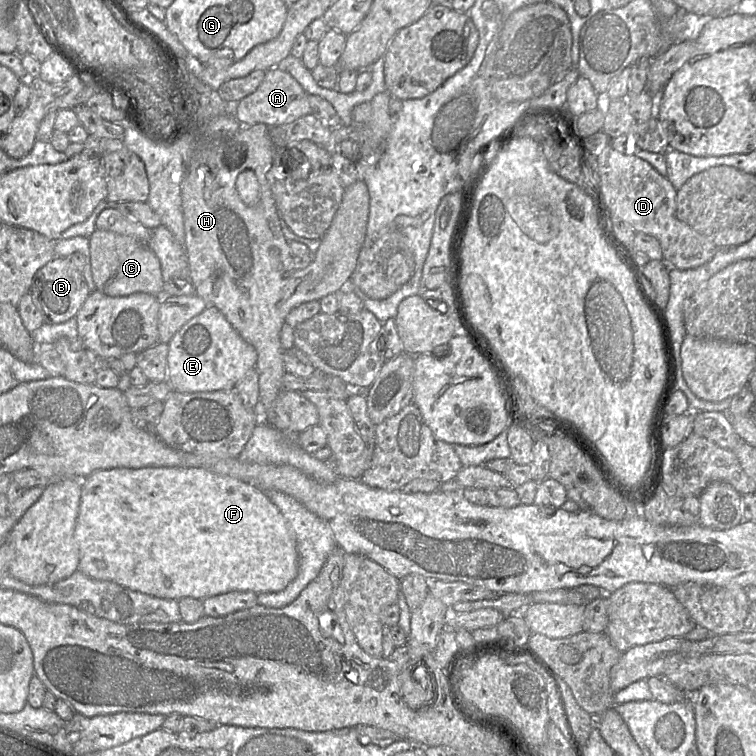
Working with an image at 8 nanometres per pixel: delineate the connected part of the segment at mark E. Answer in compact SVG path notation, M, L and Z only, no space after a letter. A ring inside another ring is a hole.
M208 305L199 315L184 324L168 342L167 382L172 389L180 393L229 391L244 377L246 372L255 367L257 352L243 340L214 306Z

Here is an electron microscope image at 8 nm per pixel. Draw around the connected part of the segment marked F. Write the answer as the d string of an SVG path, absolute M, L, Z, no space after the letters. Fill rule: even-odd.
M112 468L93 472L81 479L74 539L79 550L78 570L158 598L203 600L232 591L278 592L298 574L294 534L265 493L205 468Z

